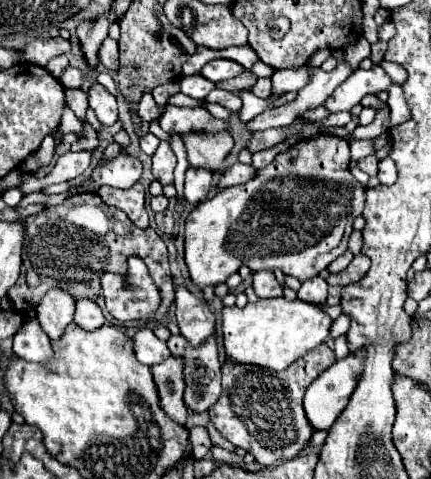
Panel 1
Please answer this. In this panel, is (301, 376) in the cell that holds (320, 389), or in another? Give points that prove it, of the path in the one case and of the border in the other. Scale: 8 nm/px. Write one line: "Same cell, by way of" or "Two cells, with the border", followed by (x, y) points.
Two cells, with the border (315, 432), (306, 419), (303, 398), (306, 389), (314, 382), (314, 379), (317, 379), (318, 375), (322, 374), (322, 371), (333, 365), (335, 360)

